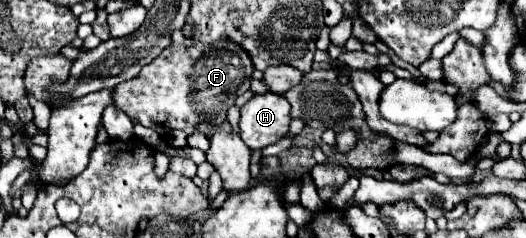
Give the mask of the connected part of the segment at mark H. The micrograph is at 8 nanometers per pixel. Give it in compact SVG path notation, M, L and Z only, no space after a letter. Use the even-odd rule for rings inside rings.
M258 94L240 110L240 138L250 150L262 150L288 134L290 102L278 94Z

